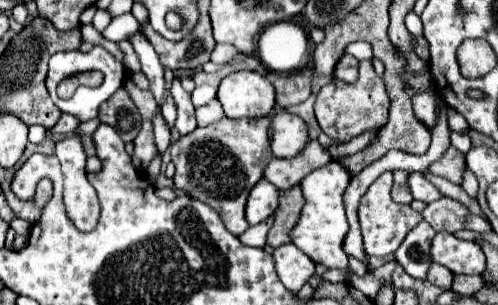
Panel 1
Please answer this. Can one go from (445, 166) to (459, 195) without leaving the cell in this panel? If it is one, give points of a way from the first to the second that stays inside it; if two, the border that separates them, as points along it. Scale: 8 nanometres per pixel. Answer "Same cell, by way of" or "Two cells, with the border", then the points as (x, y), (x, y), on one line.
Two cells, with the border (428, 170), (430, 173), (433, 173), (434, 175), (446, 178), (448, 181), (451, 181), (456, 185), (461, 185)

